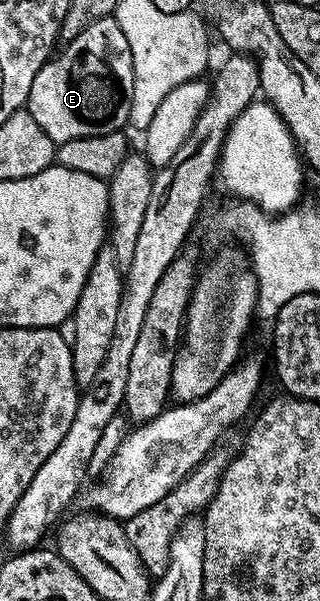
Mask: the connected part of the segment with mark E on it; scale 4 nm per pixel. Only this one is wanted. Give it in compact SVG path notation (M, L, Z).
M113 16L94 18L90 20L88 26L86 26L76 38L68 41L64 47L65 49L63 49L62 52L60 49L60 51L50 59L48 64L42 66L39 70L39 74L35 74L35 82L31 82L31 90L29 91L29 98L27 101L27 109L31 117L35 118L35 122L42 127L42 130L52 138L56 145L62 144L63 142L71 142L75 138L102 136L103 134L122 131L122 129L129 124L129 115L131 114L131 98L133 97L133 59L131 58L131 46L127 46L127 34L123 34L119 22Z

